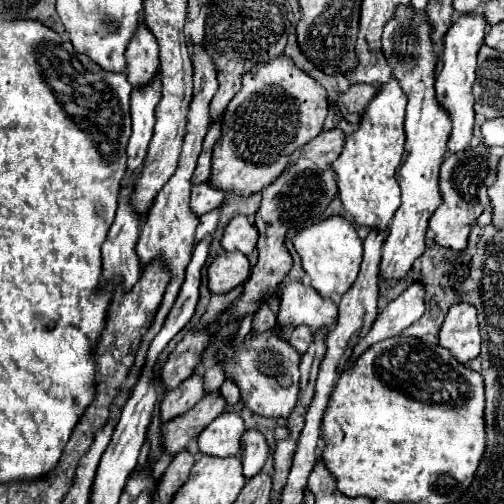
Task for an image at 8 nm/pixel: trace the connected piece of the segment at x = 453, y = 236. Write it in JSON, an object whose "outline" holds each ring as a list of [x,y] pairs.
{"outline":[[[486,144],[470,146],[464,152],[448,154],[440,168],[440,192],[442,192],[442,206],[430,218],[430,230],[436,234],[434,240],[450,250],[464,250],[468,244],[468,234],[476,218],[490,208],[488,188],[494,184],[498,176],[498,162],[500,158],[490,154]]]}

